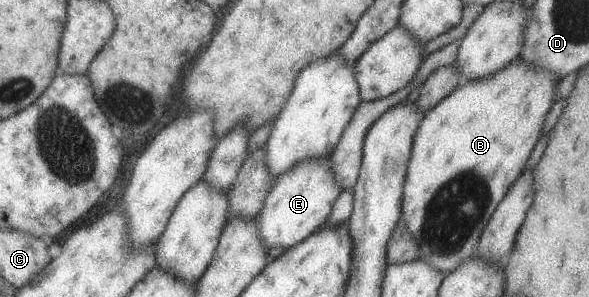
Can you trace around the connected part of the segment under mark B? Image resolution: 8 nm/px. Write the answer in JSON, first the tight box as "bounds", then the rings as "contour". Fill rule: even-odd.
{"bounds":[401,58,559,275],"contour":[[[518,58],[512,64],[508,65],[508,67],[504,67],[504,70],[500,69],[500,71],[496,71],[496,75],[490,75],[490,77],[484,77],[484,79],[478,79],[478,81],[468,81],[468,83],[463,83],[461,86],[459,85],[451,95],[441,99],[431,110],[426,112],[413,141],[402,196],[403,214],[401,219],[418,242],[418,258],[425,259],[427,262],[431,263],[431,266],[440,270],[444,275],[448,275],[448,272],[452,273],[466,257],[477,253],[477,243],[480,241],[482,231],[490,222],[498,205],[500,205],[504,197],[506,197],[506,193],[510,190],[510,187],[521,177],[522,170],[532,151],[534,151],[534,147],[536,147],[540,135],[542,135],[544,119],[546,119],[548,111],[550,111],[551,107],[555,104],[554,99],[556,99],[556,86],[558,83],[559,81],[556,79],[556,75],[552,75],[550,71],[546,71],[546,69],[536,71],[534,67],[530,67],[528,63],[524,63],[522,59]]]}

